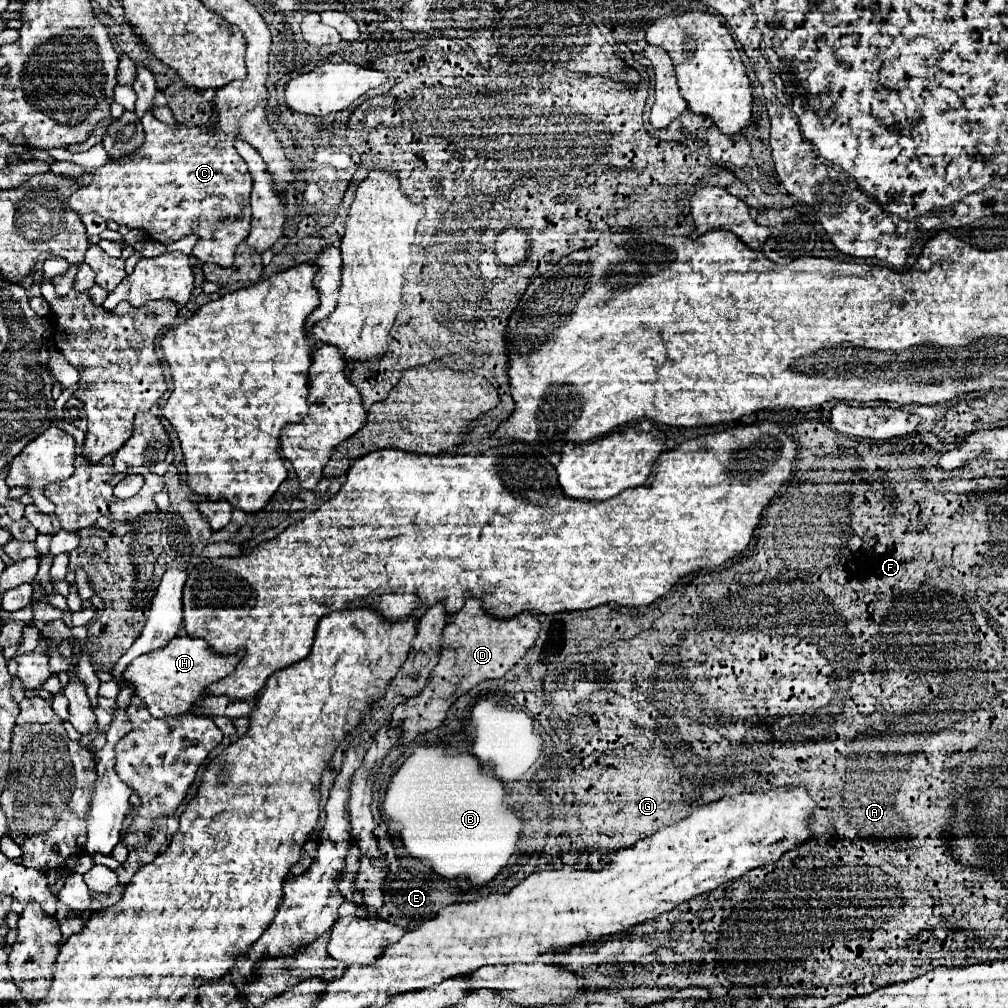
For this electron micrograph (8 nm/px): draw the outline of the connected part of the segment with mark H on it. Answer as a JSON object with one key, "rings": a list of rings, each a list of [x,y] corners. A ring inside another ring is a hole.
{"rings":[[[175,637],[165,649],[137,657],[127,667],[125,679],[133,683],[135,695],[145,701],[145,707],[153,717],[189,715],[195,703],[205,697],[205,689],[211,683],[227,677],[243,655],[243,651],[237,651],[237,655],[221,655],[211,651],[211,647],[203,639]]]}

